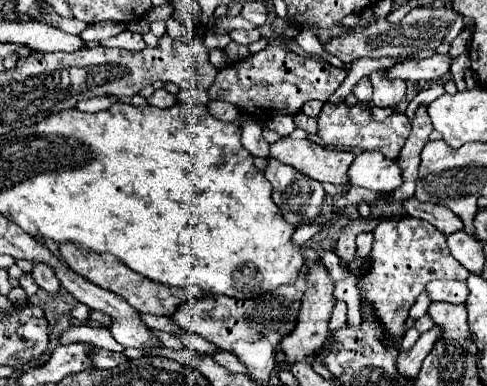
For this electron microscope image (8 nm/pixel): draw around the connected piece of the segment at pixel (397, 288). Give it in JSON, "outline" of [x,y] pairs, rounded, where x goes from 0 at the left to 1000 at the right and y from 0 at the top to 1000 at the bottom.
{"outline":[[[828,565],[828,570],[786,570],[778,575],[774,596],[766,596],[766,648],[762,648],[762,694],[749,715],[737,720],[733,746],[749,782],[758,777],[766,793],[766,813],[778,839],[791,850],[799,891],[815,896],[832,865],[832,829],[840,819],[840,798],[848,793],[852,772],[869,756],[873,736],[885,725],[957,725],[963,705],[922,658],[914,611],[897,601],[881,575],[856,565]]]}

